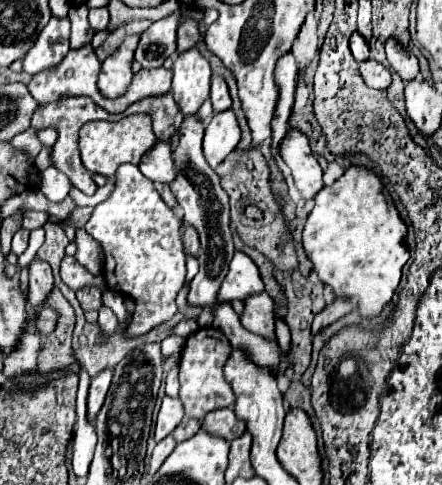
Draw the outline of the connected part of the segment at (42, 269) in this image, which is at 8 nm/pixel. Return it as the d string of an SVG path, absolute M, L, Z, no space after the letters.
M34 258L28 264L28 270L30 270L30 304L32 304L34 310L38 310L38 304L52 290L54 278L52 278L50 264L44 262L44 260L40 260L40 258Z

